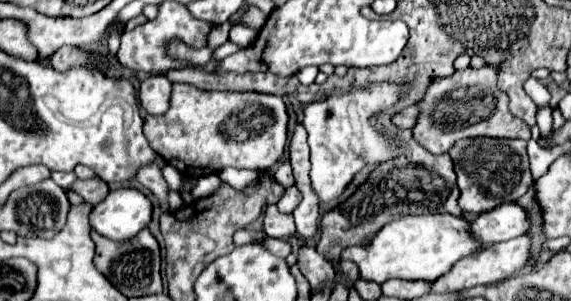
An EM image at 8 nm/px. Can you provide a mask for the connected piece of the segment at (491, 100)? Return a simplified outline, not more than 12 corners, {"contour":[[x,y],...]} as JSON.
{"contour":[[497,68],[433,80],[413,136],[433,154],[463,138],[531,138]]}

